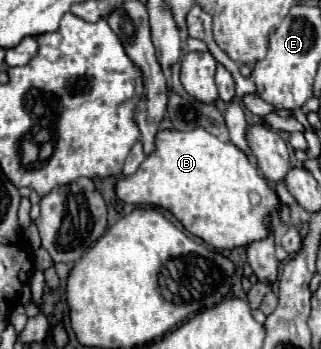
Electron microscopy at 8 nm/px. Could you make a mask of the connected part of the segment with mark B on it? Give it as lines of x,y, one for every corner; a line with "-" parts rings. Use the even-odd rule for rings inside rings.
193,128
191,132
159,130
155,136
155,150
145,158
135,174
123,176
115,182
115,194
127,204
169,210
185,226
185,230
199,236
215,250
231,250
237,246
247,246
253,240
263,240
271,224
271,214
279,204
277,194
269,188
267,180
257,172
247,156
231,142
221,142
205,128

